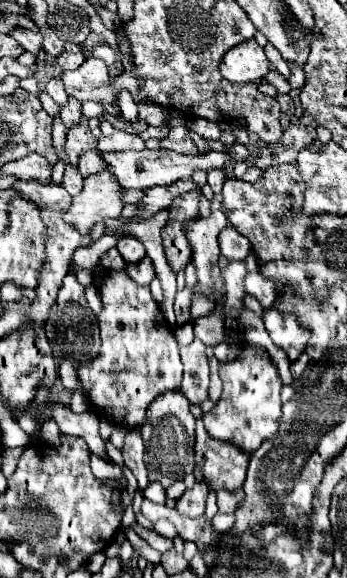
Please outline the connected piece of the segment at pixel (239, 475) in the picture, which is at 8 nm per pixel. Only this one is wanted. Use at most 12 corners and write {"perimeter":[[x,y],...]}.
{"perimeter":[[197,420],[195,456],[207,486],[237,492],[249,456]]}

